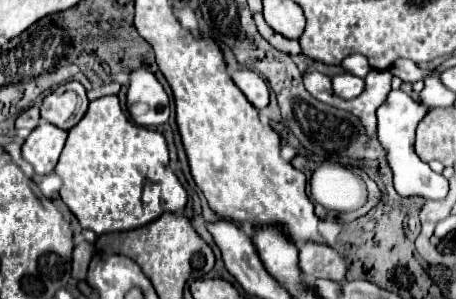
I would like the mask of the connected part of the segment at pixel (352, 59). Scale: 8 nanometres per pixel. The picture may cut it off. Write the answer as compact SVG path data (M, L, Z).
M350 55L340 65L344 67L344 71L348 71L352 75L358 75L358 77L366 77L368 71L370 71L370 65L368 65L368 61L362 55Z

